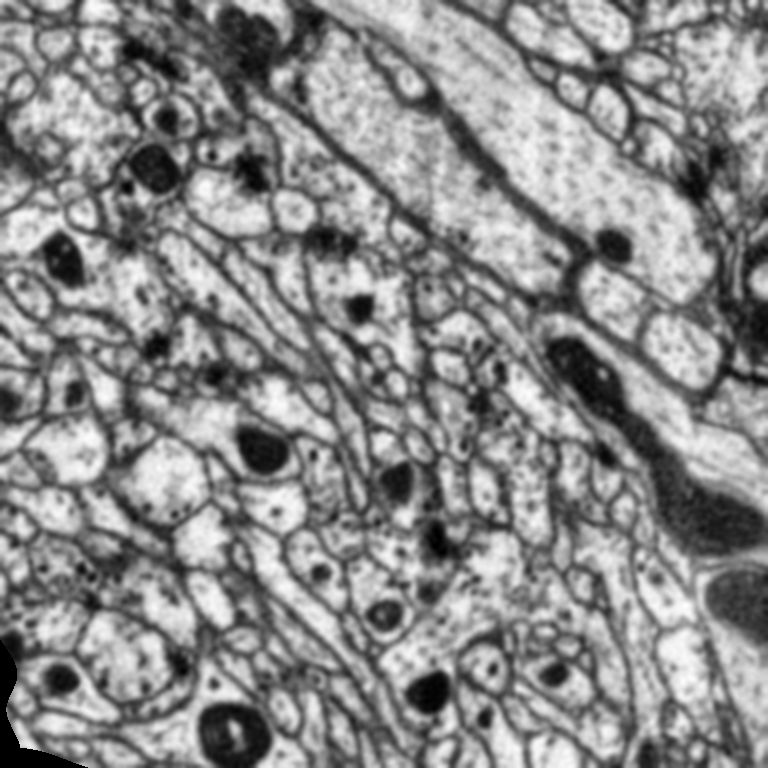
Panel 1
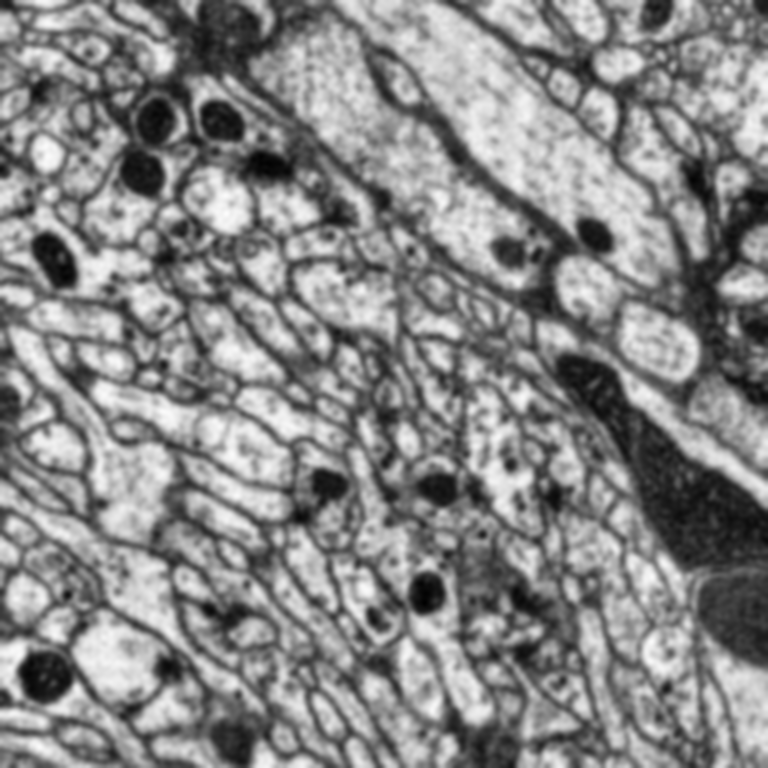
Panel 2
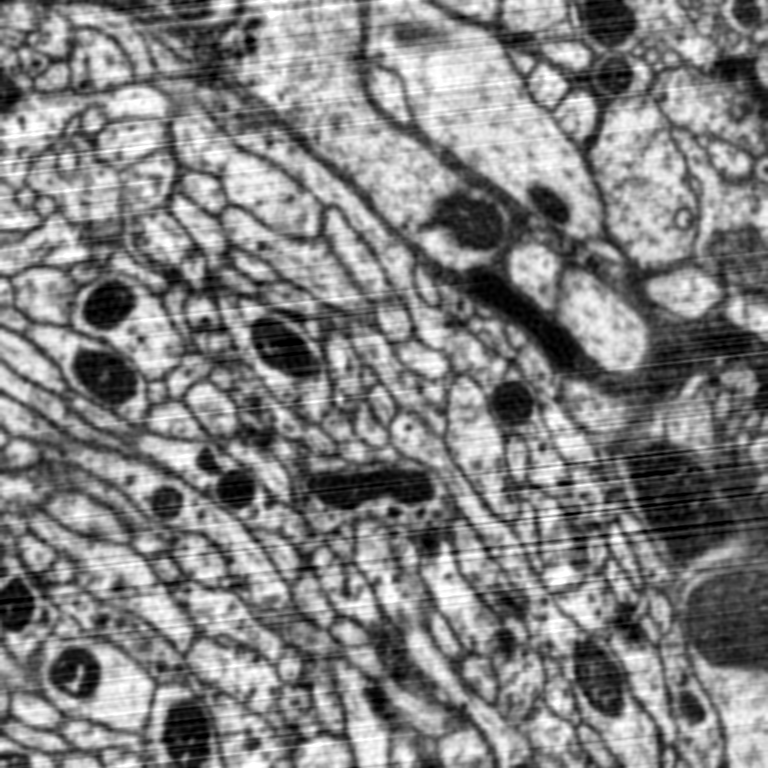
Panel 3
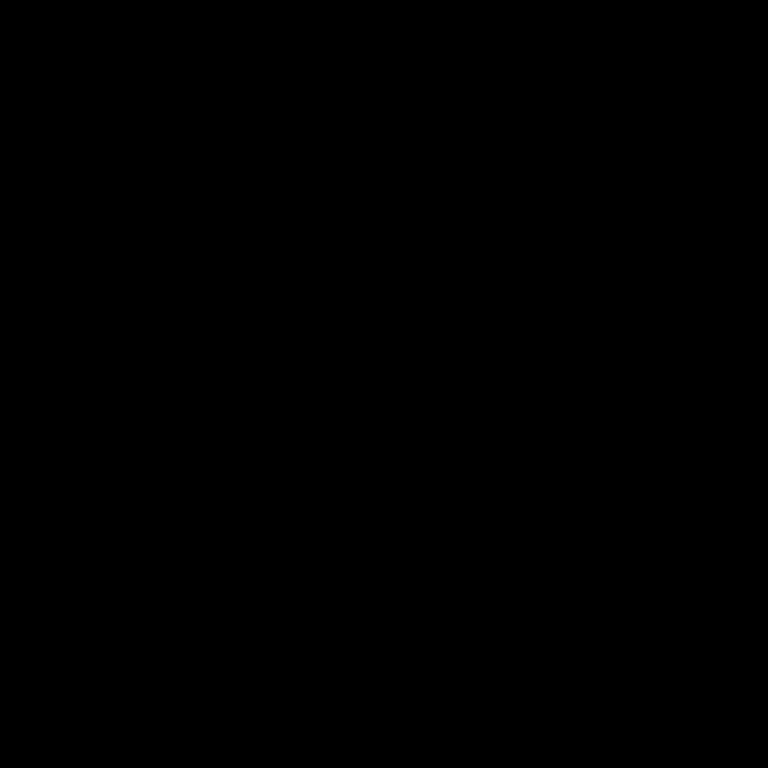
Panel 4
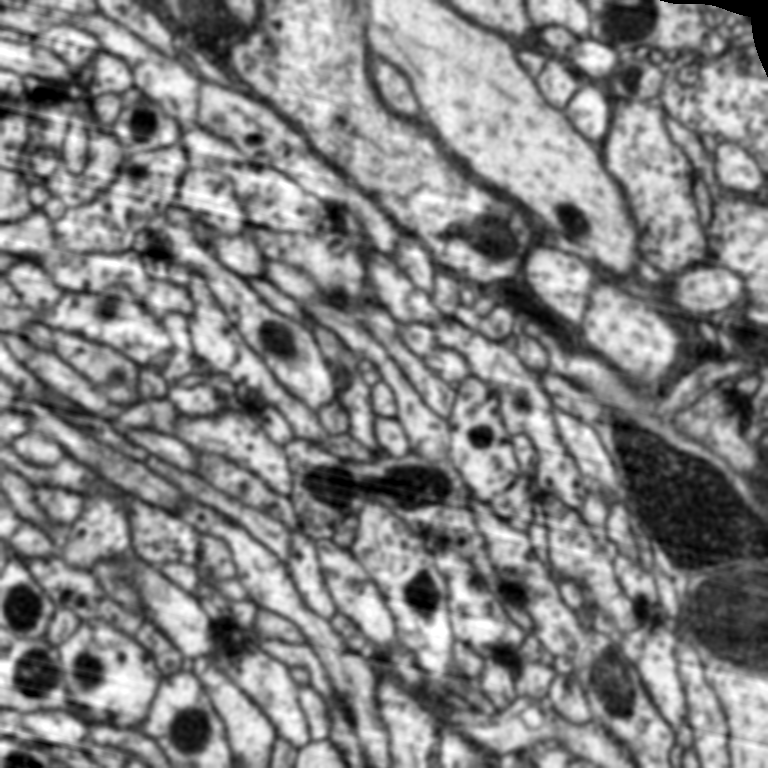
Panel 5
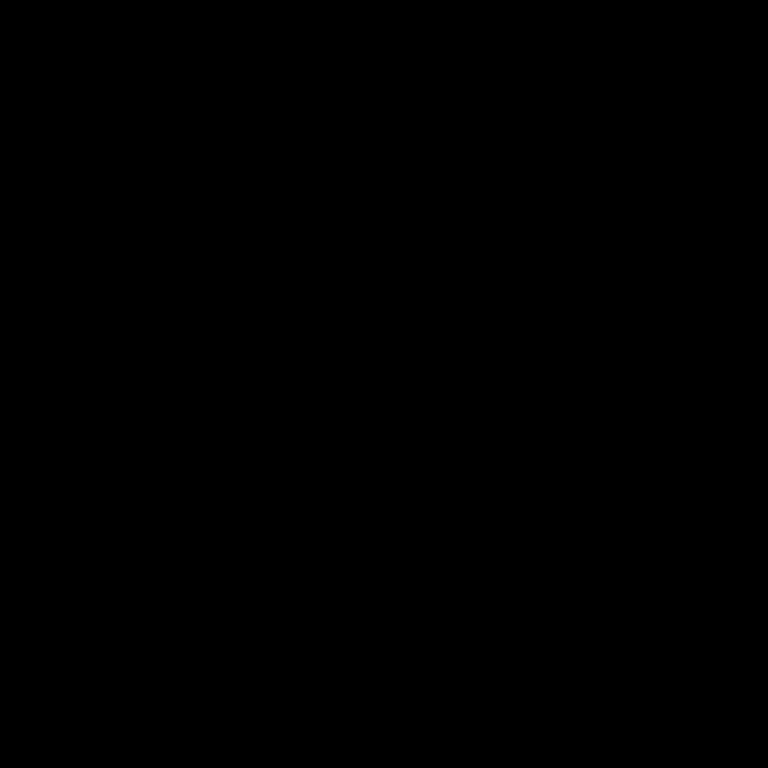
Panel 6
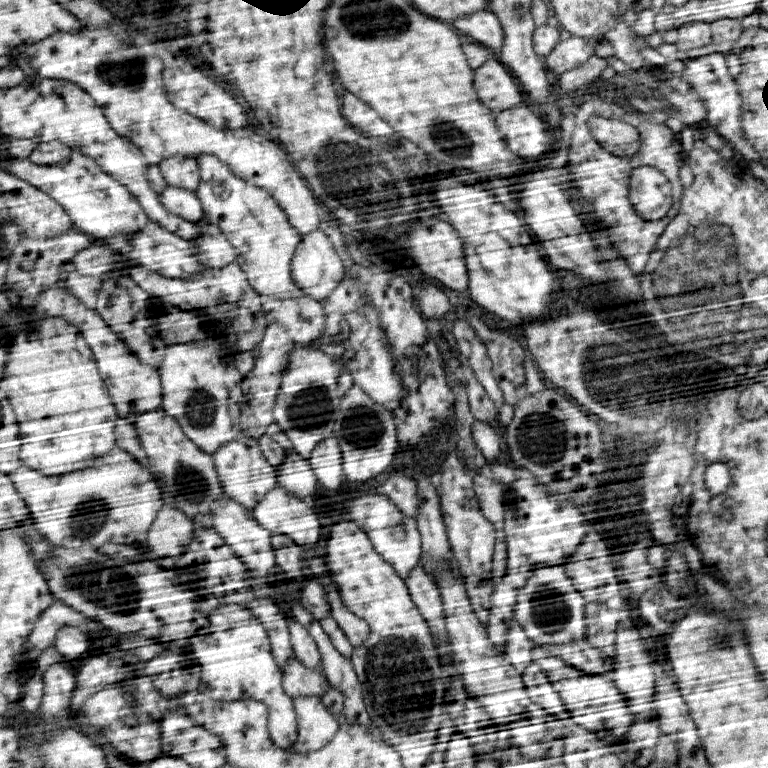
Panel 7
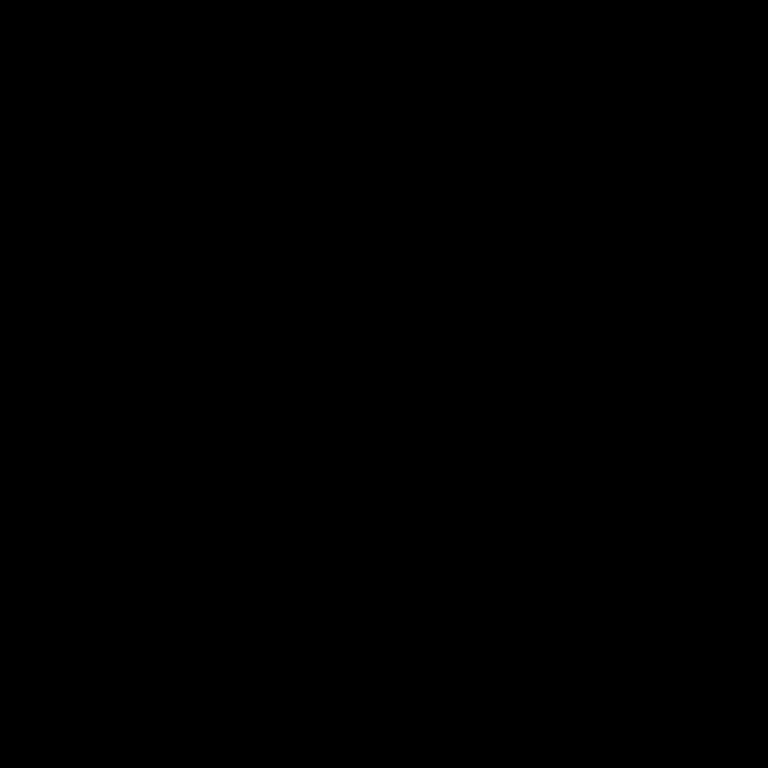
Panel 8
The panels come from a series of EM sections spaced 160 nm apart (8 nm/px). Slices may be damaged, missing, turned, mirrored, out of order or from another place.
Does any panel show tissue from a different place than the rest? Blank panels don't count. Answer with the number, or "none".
none

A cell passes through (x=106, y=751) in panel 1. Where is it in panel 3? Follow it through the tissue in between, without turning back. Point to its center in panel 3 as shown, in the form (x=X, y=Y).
(x=36, y=712)

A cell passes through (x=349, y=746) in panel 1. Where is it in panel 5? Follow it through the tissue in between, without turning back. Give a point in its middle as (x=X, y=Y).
(x=313, y=705)

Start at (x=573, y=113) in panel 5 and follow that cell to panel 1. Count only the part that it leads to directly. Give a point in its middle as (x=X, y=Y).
(x=608, y=109)

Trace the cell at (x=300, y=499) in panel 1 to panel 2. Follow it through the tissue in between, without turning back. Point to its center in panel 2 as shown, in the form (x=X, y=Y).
(x=266, y=505)

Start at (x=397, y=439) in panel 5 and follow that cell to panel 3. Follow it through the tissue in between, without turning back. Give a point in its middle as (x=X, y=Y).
(x=366, y=427)

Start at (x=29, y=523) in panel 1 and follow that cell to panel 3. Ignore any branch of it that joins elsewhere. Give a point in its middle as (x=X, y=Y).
(x=39, y=558)

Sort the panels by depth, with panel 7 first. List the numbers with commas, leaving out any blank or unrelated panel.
7, 3, 5, 2, 1

